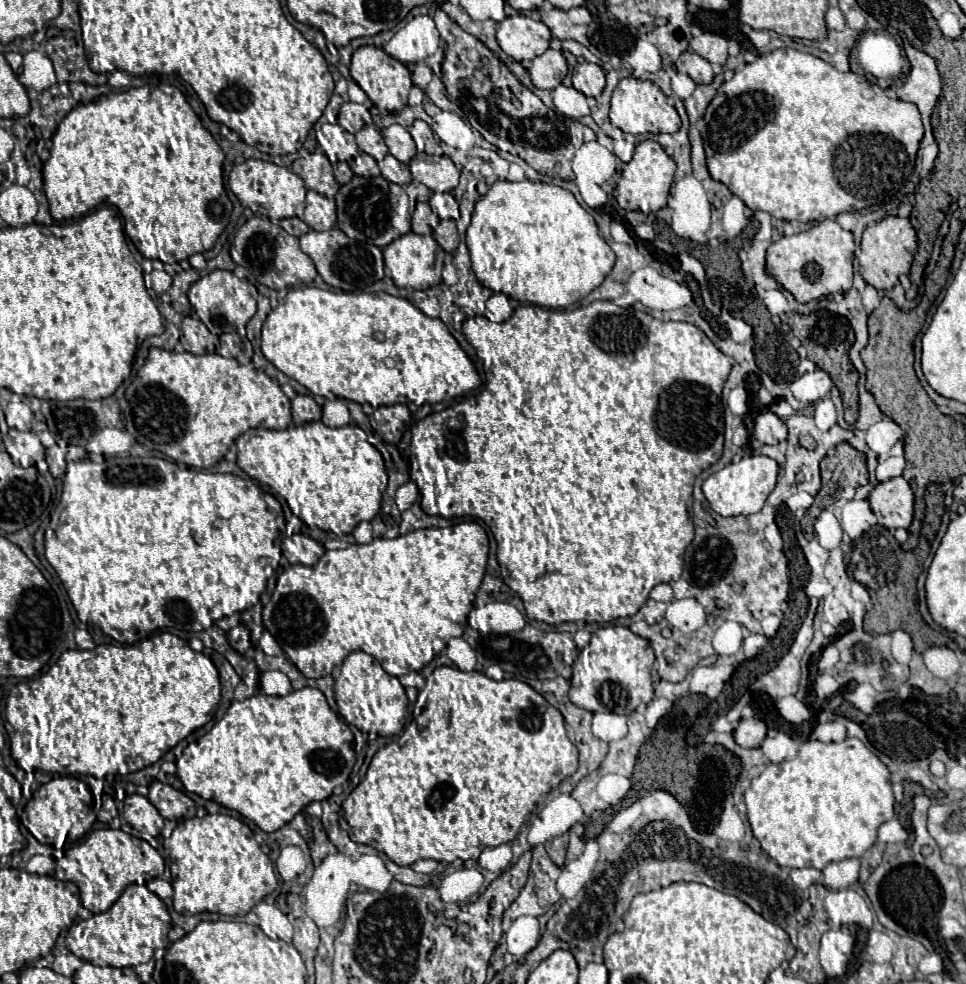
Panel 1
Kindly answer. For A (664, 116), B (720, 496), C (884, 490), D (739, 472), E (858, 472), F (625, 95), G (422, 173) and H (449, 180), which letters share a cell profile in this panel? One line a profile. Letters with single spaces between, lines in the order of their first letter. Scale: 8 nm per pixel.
A F
B D
C
E
G H

